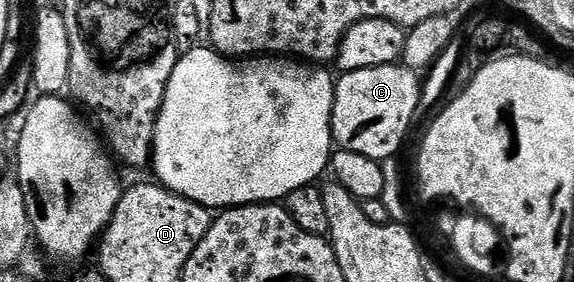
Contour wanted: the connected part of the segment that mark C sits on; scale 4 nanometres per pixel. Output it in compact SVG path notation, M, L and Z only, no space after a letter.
M386 64L369 70L342 73L335 80L331 107L331 138L342 151L365 154L380 162L398 157L399 147L411 128L415 111L420 111L420 77L410 68Z

